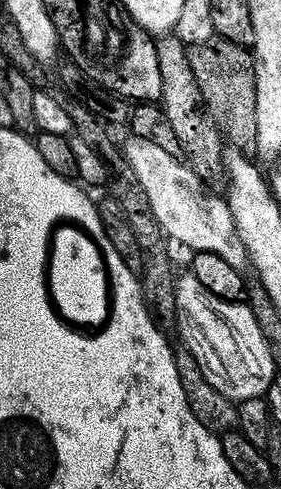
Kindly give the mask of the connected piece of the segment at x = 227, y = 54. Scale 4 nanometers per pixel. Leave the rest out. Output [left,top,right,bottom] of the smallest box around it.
[188,38,259,154]

